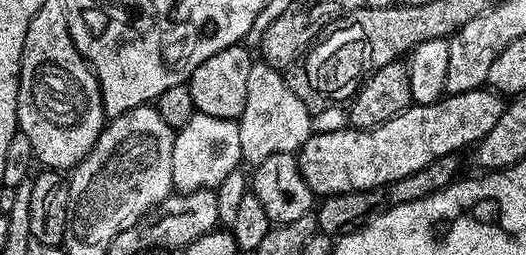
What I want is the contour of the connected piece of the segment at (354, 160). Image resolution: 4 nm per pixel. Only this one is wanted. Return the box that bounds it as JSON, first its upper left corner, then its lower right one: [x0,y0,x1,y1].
[296,87,507,198]

